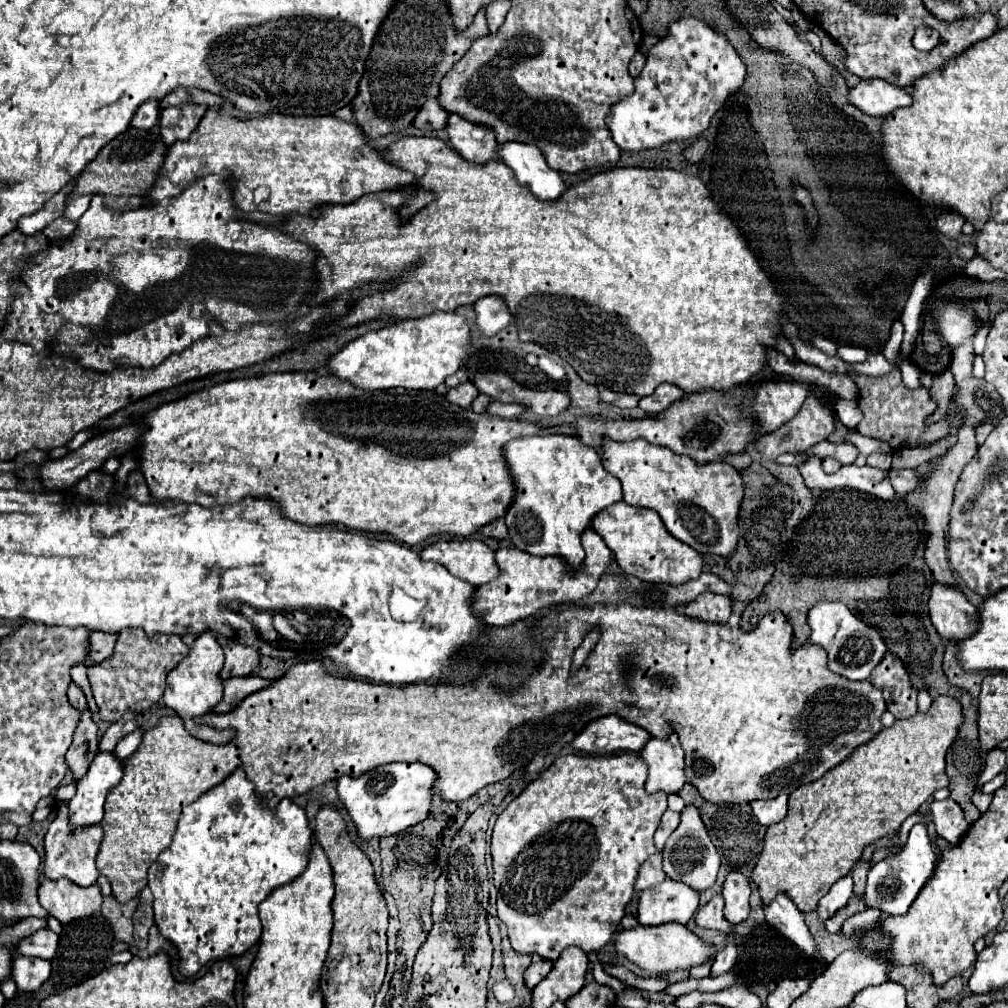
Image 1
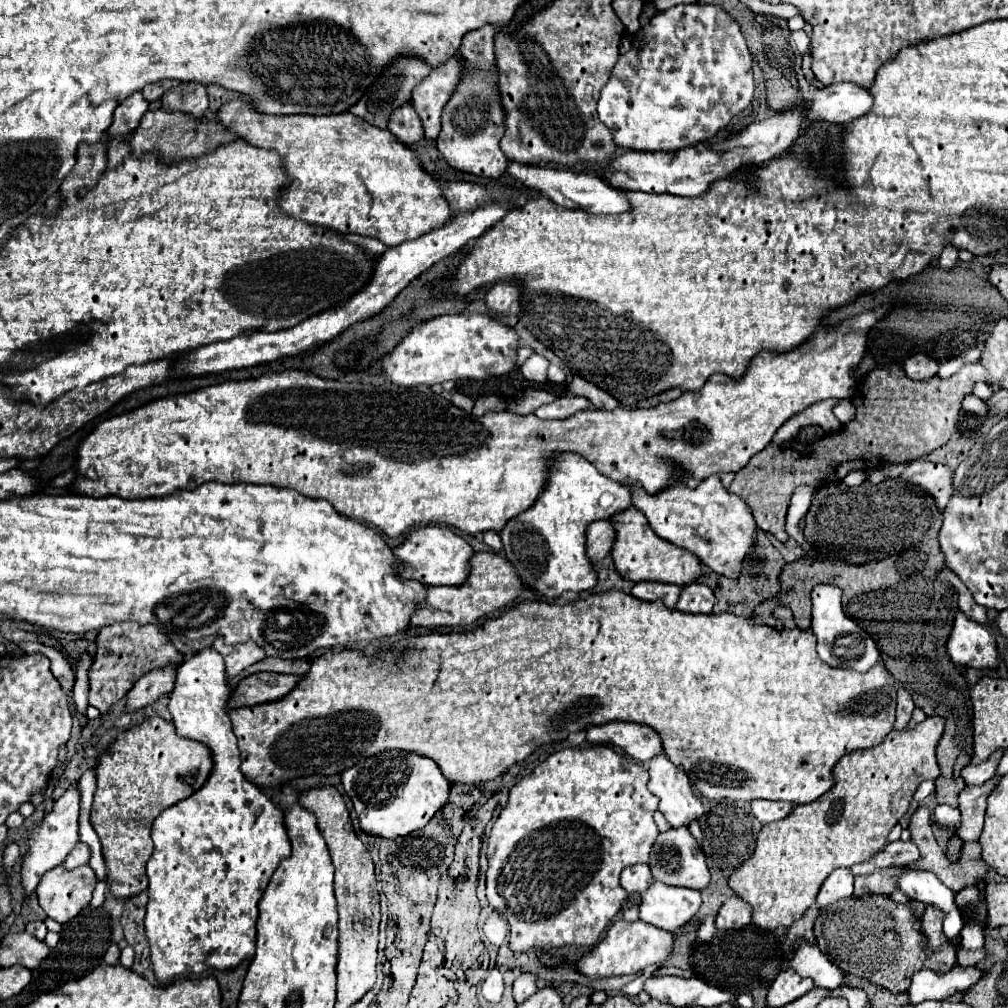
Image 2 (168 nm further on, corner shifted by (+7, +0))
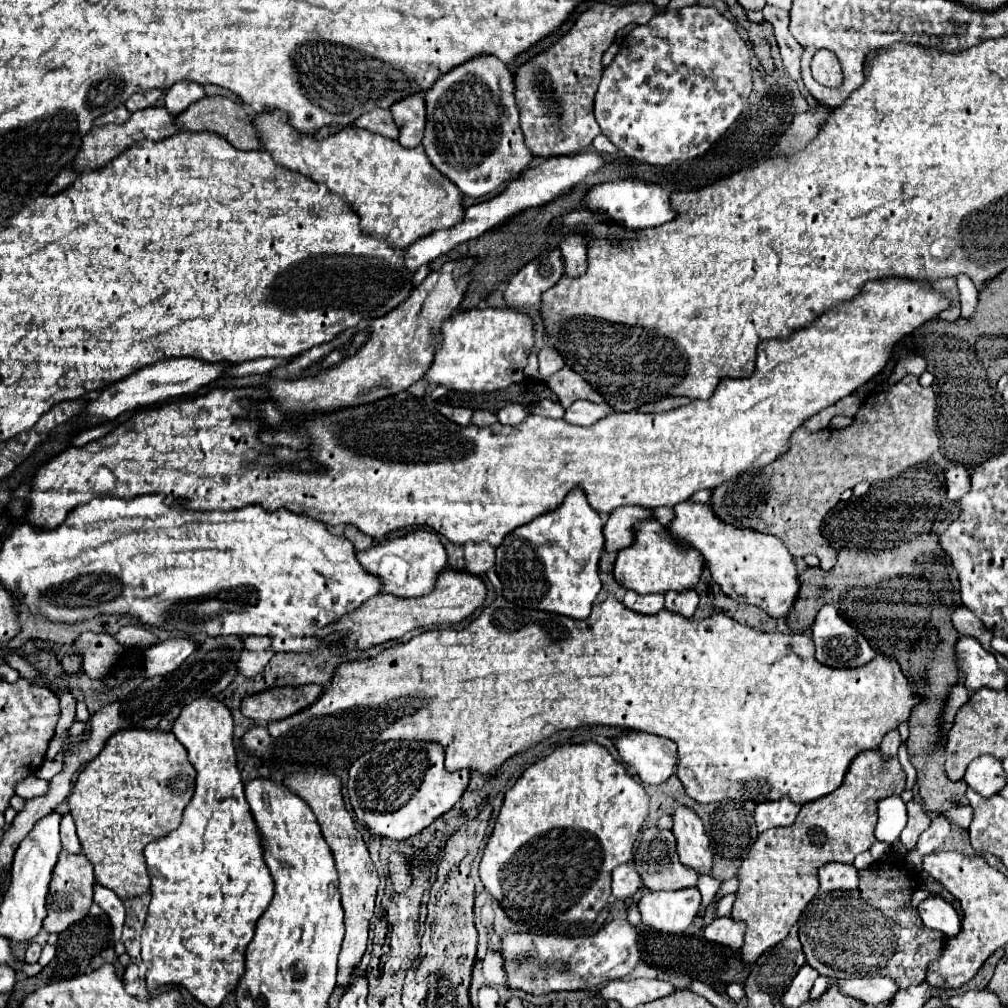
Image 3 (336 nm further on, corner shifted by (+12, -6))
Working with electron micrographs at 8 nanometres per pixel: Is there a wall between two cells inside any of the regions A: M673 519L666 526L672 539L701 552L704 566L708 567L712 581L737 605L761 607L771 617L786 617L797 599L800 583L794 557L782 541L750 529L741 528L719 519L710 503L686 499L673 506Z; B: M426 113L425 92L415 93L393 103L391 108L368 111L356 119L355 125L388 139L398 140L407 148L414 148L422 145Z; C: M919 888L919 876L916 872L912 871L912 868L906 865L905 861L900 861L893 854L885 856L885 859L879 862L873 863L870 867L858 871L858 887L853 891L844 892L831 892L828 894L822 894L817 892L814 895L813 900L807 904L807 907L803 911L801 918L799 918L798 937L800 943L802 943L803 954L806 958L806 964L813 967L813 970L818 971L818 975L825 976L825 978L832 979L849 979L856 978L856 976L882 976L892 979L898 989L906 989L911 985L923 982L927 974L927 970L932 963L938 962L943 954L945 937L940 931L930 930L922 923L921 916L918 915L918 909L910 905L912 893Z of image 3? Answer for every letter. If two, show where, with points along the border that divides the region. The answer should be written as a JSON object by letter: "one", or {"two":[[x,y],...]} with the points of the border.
{"A":"one","B":{"two":[[390,108],[392,119],[399,128],[398,140]]},"C":"one"}

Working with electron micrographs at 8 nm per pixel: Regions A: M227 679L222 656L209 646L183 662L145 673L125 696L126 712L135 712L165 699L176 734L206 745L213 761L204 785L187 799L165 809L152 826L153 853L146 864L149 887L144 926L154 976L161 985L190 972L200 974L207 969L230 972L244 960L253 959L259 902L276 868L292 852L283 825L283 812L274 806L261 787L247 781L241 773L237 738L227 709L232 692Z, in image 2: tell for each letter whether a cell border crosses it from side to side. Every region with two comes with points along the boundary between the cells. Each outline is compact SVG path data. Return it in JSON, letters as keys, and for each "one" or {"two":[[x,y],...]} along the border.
{"A":{"two":[[181,662],[174,672],[173,685],[165,699]]}}

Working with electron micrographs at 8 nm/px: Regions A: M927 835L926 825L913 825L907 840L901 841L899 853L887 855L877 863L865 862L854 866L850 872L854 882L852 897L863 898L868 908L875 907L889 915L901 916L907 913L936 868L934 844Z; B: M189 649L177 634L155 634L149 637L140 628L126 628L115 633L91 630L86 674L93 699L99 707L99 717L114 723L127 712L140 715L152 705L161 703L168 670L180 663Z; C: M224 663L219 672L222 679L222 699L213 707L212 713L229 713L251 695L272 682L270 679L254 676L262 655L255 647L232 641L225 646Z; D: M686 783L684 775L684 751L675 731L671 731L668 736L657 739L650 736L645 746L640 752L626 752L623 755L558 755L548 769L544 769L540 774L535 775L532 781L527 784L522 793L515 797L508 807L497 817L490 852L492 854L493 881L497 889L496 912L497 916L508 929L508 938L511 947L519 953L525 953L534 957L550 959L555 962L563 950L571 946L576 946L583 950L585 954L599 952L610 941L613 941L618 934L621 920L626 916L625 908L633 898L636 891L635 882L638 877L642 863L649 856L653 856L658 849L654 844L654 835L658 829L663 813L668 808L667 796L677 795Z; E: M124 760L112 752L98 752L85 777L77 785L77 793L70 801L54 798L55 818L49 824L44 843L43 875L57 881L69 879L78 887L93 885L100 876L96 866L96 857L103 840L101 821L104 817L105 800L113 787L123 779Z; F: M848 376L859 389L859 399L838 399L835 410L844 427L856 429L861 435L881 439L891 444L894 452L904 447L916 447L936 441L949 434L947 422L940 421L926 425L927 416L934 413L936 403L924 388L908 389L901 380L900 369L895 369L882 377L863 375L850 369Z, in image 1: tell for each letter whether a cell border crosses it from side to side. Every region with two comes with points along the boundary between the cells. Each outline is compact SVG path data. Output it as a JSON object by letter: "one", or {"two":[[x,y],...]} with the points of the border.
{"A":{"two":[[871,863],[866,874],[862,897]]},"B":{"two":[[118,632],[112,652],[99,662],[86,665]]},"C":{"two":[[253,674],[229,677],[222,680]]},"D":{"two":[[638,753],[647,766],[644,787],[649,792],[663,791],[668,795]]},"E":{"two":[[68,802],[68,821],[73,827],[84,827],[87,824],[99,823]]},"F":{"two":[[858,400],[857,404],[862,416],[856,428]]}}

